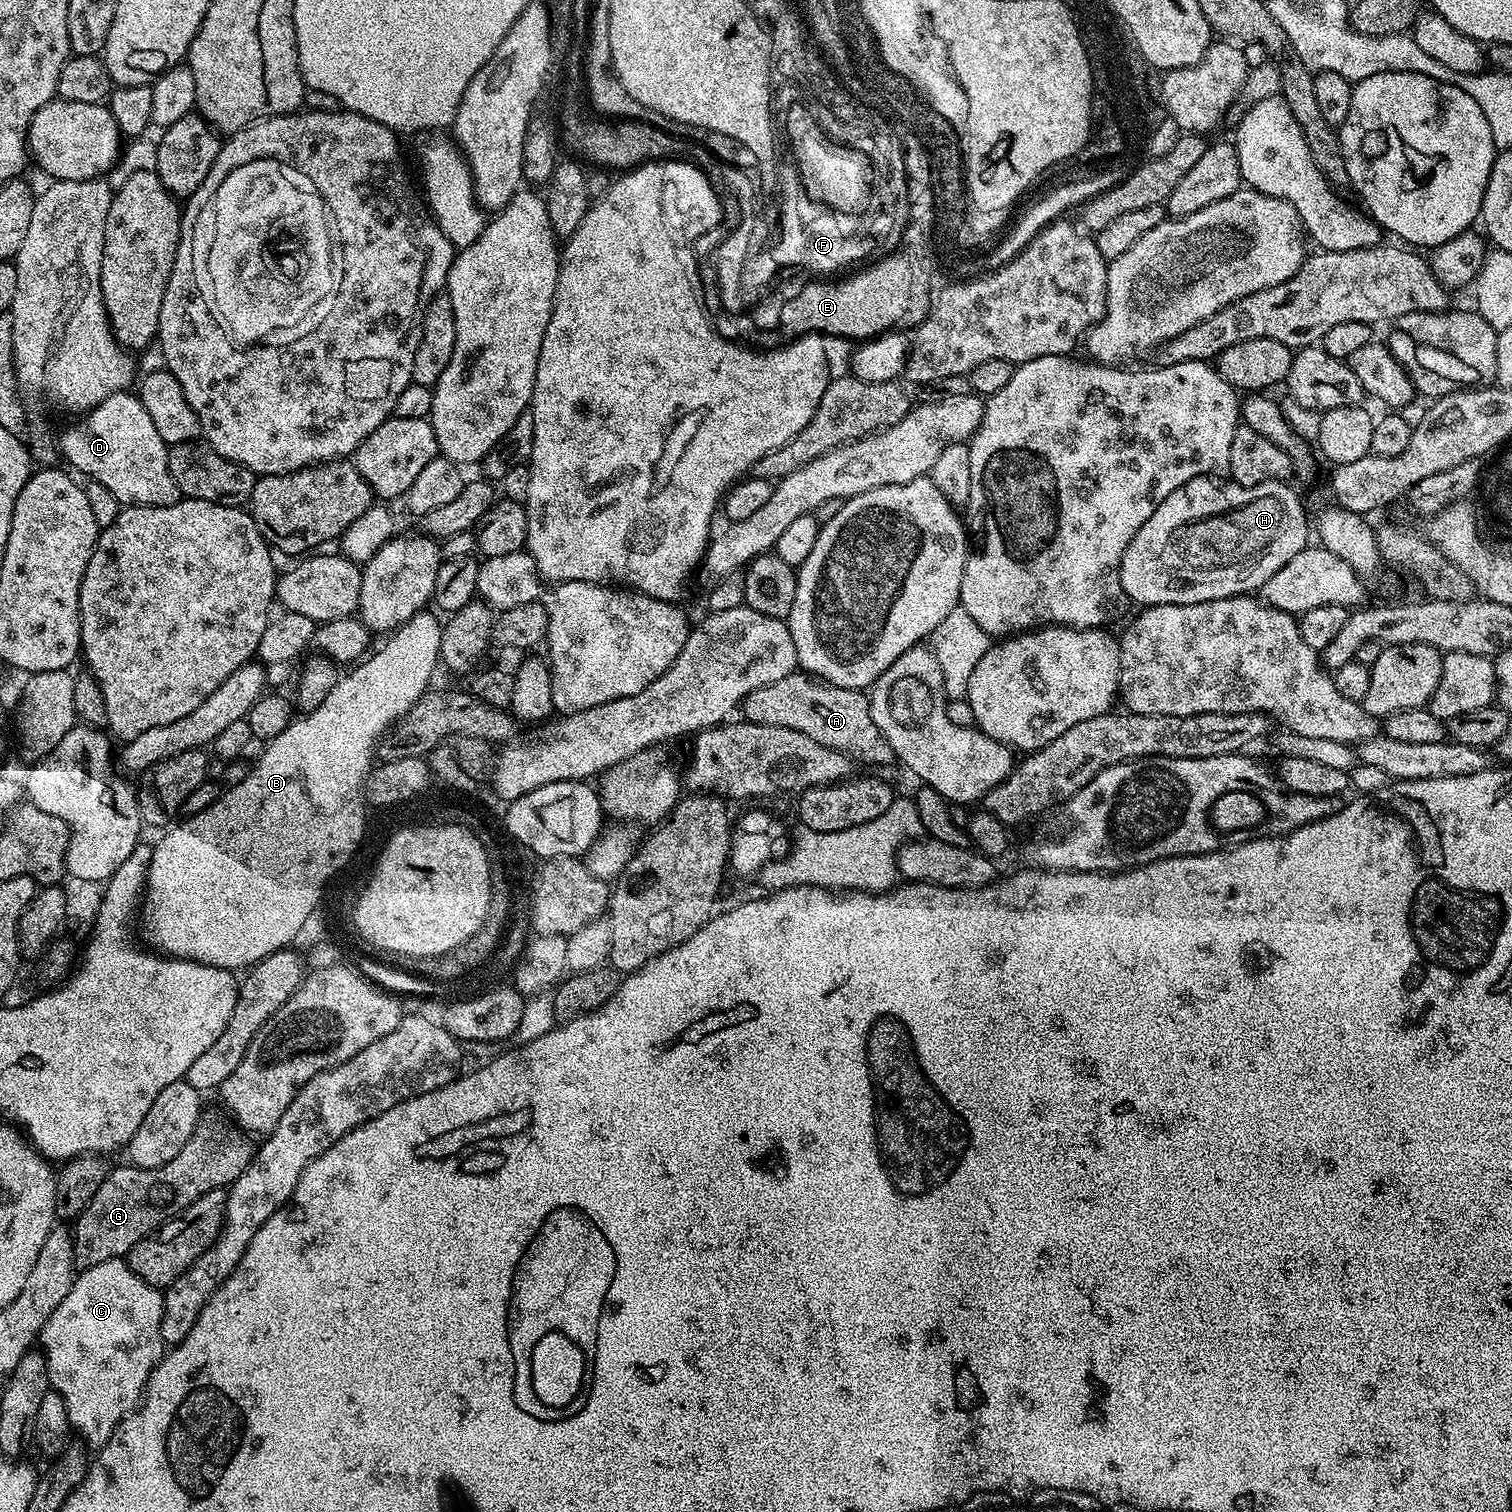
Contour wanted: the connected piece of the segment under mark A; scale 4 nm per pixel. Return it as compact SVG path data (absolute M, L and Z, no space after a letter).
M803 670L786 674L786 678L778 678L778 682L770 682L770 686L746 694L742 701L743 712L747 723L798 730L798 734L806 734L806 738L814 738L814 742L822 742L822 746L846 754L853 762L888 764L894 760L882 730L878 730L870 714L870 699L861 689L826 684Z

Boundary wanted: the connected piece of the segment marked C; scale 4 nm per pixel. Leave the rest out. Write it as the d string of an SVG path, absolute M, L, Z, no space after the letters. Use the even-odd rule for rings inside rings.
M121 1258L119 1260L111 1260L110 1262L98 1262L98 1266L85 1268L77 1275L70 1286L70 1294L66 1294L66 1298L62 1298L62 1302L58 1302L58 1310L54 1310L54 1314L50 1314L46 1326L40 1331L38 1344L46 1358L48 1383L51 1391L57 1392L66 1402L75 1435L85 1445L99 1450L115 1434L117 1428L120 1427L120 1421L127 1418L130 1413L135 1412L141 1403L142 1393L147 1389L150 1374L154 1371L156 1364L162 1359L166 1351L166 1345L162 1342L162 1334L160 1333L162 1330L163 1309L163 1291L154 1286L150 1286L146 1282L142 1282L142 1278L138 1278L138 1274L134 1274L134 1270L130 1270L127 1259Z

